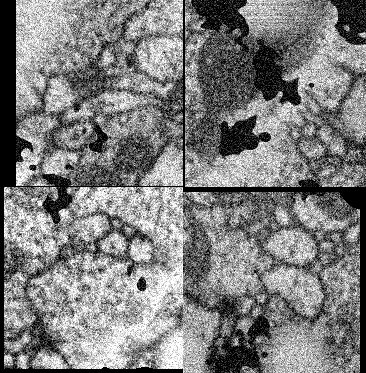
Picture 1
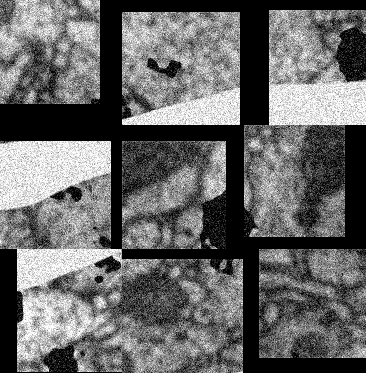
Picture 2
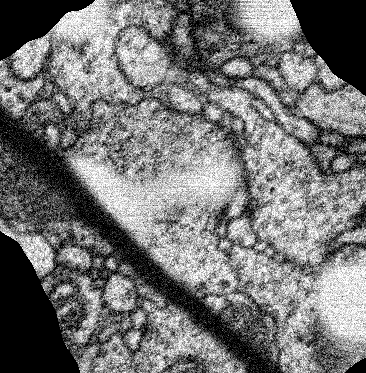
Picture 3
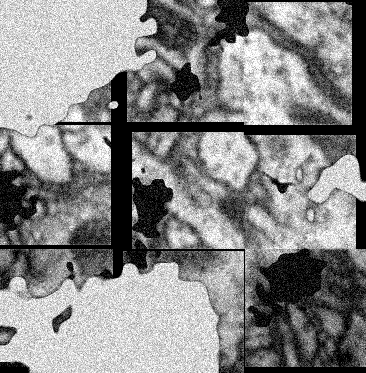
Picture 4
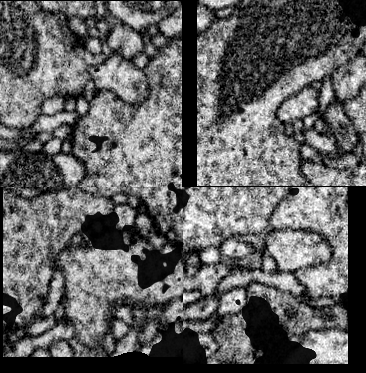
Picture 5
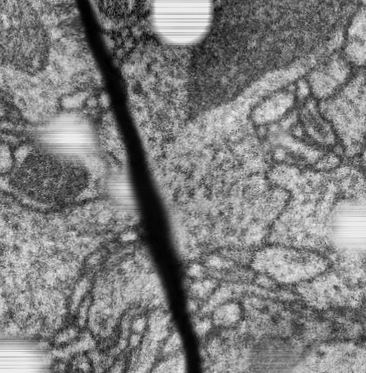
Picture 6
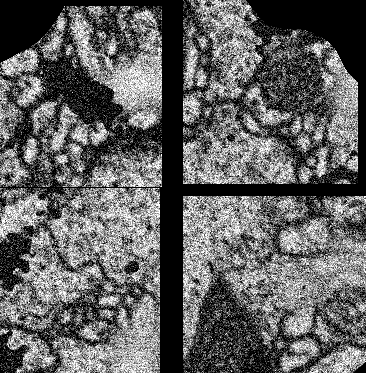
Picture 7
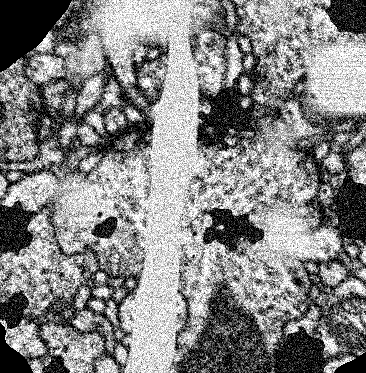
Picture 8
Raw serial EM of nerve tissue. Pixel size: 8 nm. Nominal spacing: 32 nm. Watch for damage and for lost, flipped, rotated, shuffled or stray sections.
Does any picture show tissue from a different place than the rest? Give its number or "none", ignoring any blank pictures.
4

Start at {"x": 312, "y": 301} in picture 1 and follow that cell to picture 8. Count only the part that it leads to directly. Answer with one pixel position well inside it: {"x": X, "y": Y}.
{"x": 320, "y": 244}

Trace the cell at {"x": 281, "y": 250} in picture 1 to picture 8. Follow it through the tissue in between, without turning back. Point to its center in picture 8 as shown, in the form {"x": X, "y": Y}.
{"x": 330, "y": 273}

